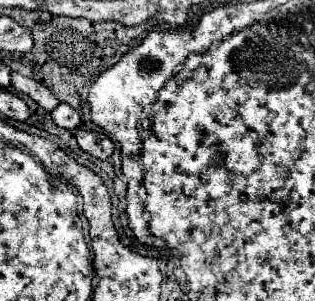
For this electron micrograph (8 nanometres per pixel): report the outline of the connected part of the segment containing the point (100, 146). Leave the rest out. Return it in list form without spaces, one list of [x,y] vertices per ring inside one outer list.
[[[76,129],[74,131],[80,149],[84,149],[86,153],[98,157],[98,159],[108,159],[114,151],[114,143],[112,139],[102,133],[102,131],[86,131],[86,129]]]

